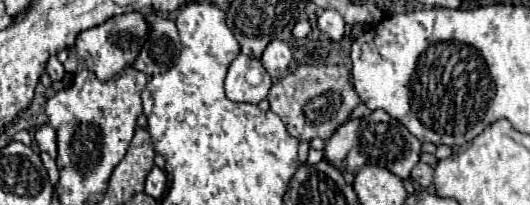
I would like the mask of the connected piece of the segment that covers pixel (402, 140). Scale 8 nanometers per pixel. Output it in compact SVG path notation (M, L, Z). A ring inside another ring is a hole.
M374 110L372 116L368 116L368 118L348 120L346 124L342 124L332 134L332 138L324 146L322 154L324 154L324 160L330 162L338 170L358 172L362 166L374 164L374 166L382 166L382 168L390 170L392 174L396 174L402 180L408 180L412 168L420 160L422 142L418 138L414 138L406 130L406 126L402 126L398 120L390 118L384 110Z

